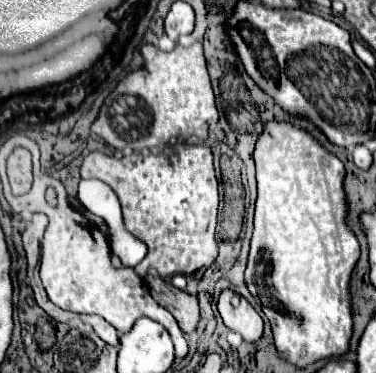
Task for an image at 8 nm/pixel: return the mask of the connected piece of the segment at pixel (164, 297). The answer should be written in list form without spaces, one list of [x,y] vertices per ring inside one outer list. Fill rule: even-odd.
[[[147,277],[147,285],[157,303],[177,319],[183,333],[195,331],[199,323],[199,301],[195,295],[177,289],[173,283],[161,277]]]

